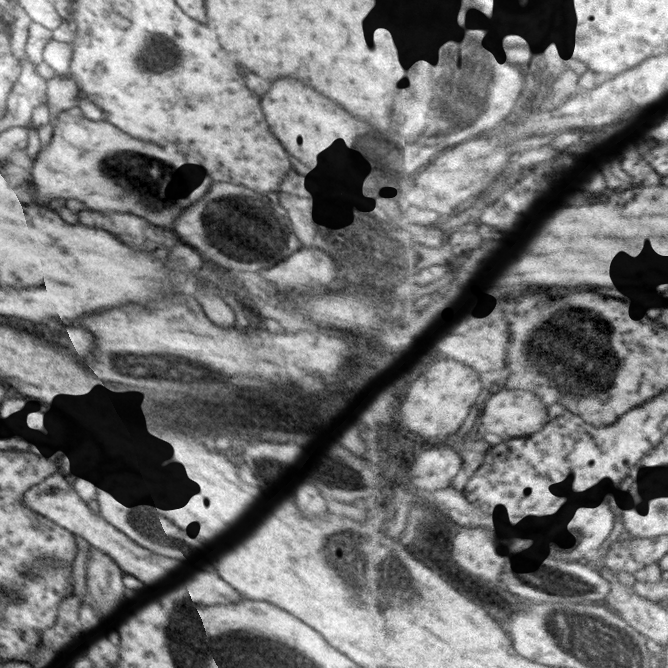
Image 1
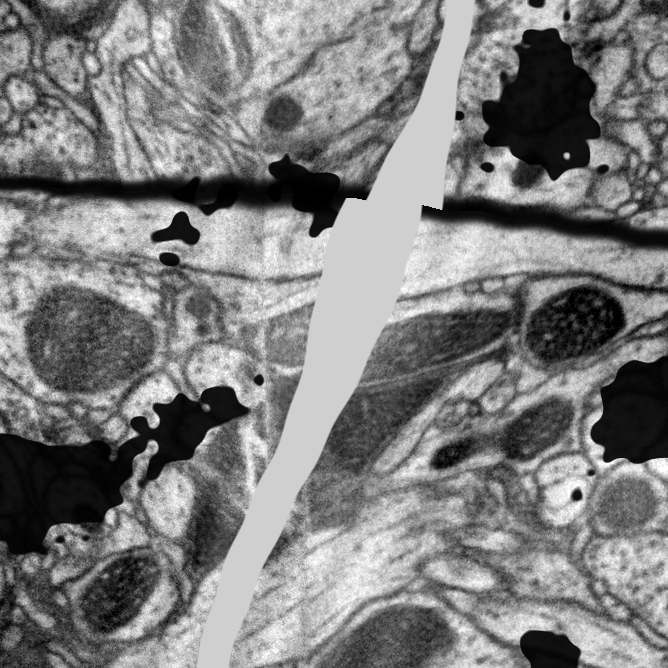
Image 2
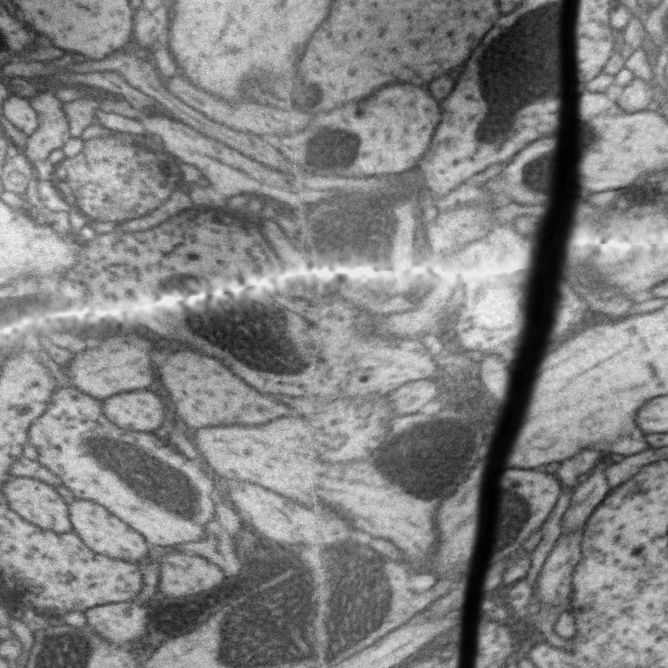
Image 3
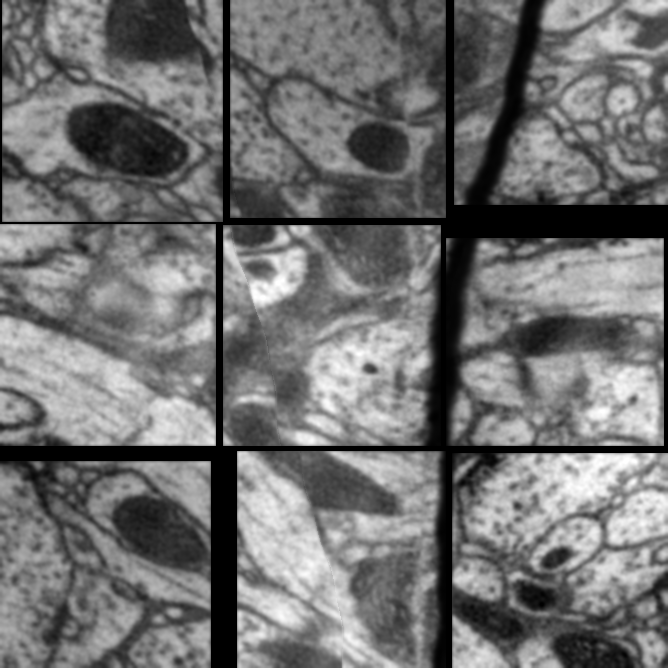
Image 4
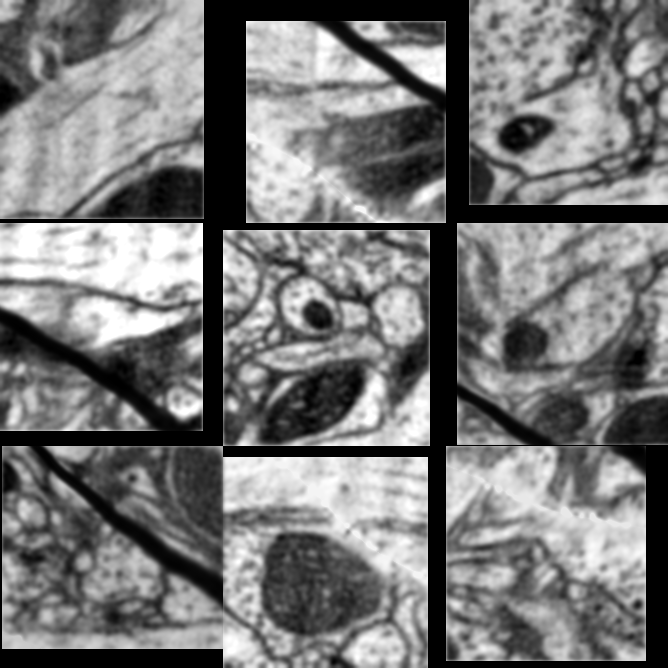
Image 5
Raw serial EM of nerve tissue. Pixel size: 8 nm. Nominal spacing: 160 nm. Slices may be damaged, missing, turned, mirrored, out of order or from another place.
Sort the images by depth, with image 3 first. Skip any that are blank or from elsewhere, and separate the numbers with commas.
3, 4, 1, 5, 2

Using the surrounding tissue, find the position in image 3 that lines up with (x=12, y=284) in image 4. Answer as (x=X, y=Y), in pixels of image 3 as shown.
(x=623, y=290)

